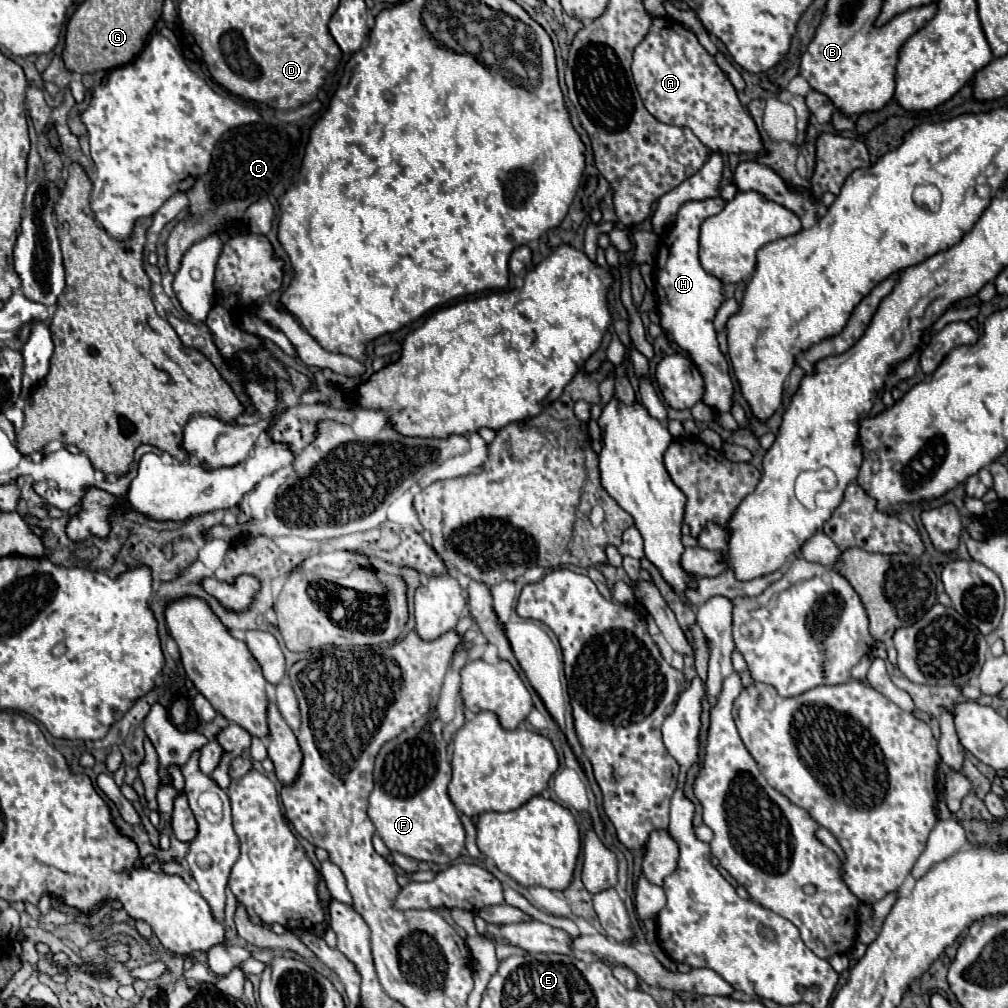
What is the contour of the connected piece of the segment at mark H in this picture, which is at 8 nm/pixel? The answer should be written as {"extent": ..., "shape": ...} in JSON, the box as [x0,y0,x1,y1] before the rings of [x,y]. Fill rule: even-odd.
{"extent":[656,198,732,412],"shape":[[[706,198],[700,202],[686,202],[676,216],[672,230],[664,236],[658,260],[656,260],[656,294],[660,296],[660,324],[666,330],[666,336],[674,340],[680,348],[684,348],[692,362],[704,376],[706,394],[704,404],[708,404],[716,412],[728,412],[732,406],[732,380],[728,374],[728,362],[718,350],[716,330],[712,320],[716,310],[720,308],[722,296],[722,282],[710,274],[706,274],[698,262],[698,230],[700,224],[708,218],[718,214],[724,208],[722,198]]]}

